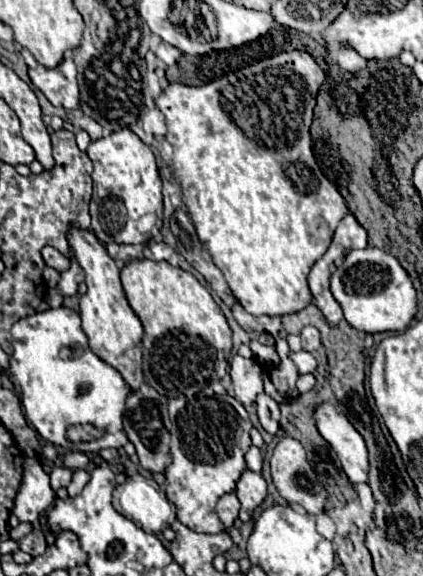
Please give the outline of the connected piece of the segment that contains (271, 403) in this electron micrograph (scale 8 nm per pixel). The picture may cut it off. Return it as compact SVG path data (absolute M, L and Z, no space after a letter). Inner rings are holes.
M260 393L258 399L256 399L256 411L258 411L258 419L262 423L262 427L274 435L276 429L278 429L278 419L280 419L280 407L278 403L266 395L266 393Z

